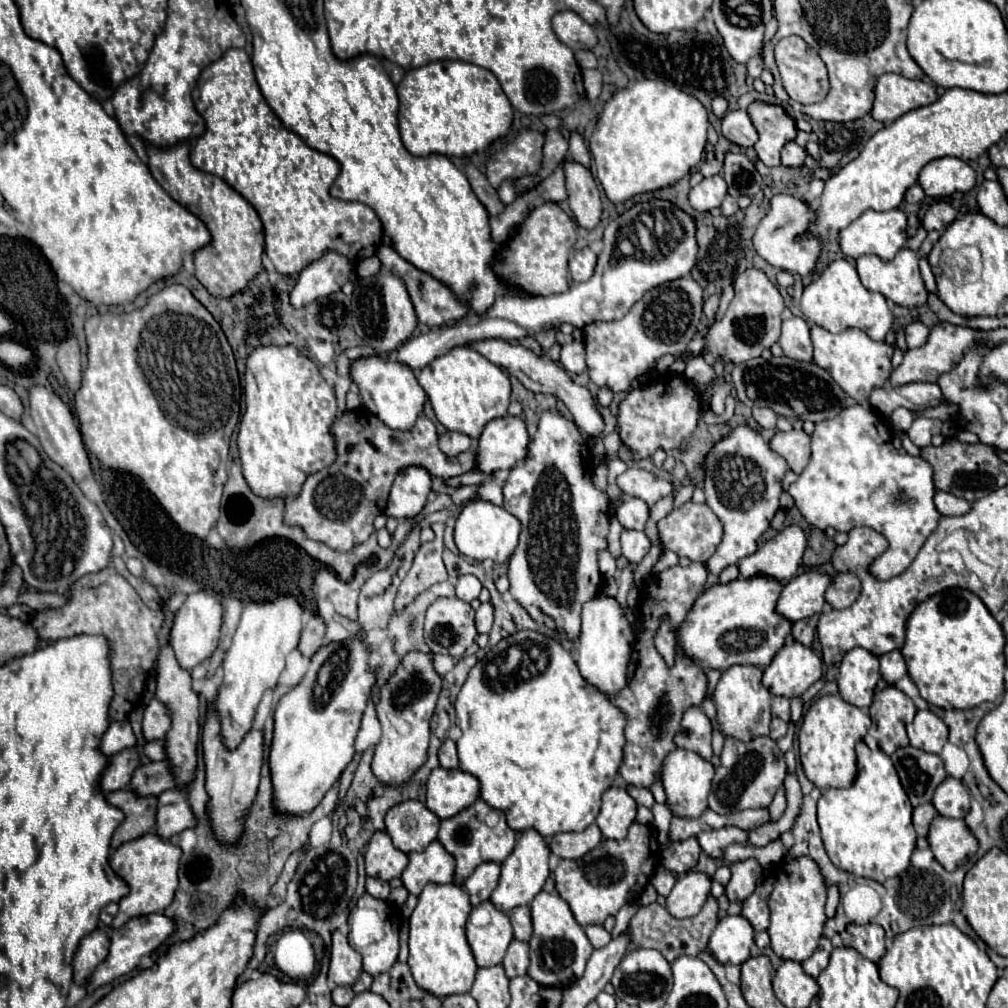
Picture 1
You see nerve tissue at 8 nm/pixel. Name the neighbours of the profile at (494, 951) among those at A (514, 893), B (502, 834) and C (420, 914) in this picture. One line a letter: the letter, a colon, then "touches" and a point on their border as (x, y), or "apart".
A: touches (497, 907)
B: apart
C: touches (469, 945)

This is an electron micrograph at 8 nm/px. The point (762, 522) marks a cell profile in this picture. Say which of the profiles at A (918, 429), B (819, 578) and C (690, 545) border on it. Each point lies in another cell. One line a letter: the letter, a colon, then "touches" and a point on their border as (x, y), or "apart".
A: apart
B: apart
C: touches (722, 529)

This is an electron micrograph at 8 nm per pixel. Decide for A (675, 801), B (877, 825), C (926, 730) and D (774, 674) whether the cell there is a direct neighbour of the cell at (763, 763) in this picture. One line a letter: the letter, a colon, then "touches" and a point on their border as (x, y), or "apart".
A: touches (710, 788)
B: apart
C: apart
D: apart

